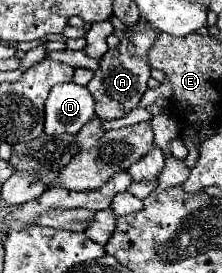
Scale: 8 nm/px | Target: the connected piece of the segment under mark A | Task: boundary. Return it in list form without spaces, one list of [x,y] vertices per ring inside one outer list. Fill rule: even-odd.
[[[139,20],[137,24],[131,24],[125,28],[125,36],[121,38],[119,46],[109,48],[105,52],[99,68],[95,70],[95,76],[87,84],[89,92],[95,98],[95,114],[101,120],[123,118],[125,114],[129,114],[133,108],[139,106],[139,100],[147,90],[147,80],[151,78],[151,66],[149,66],[147,54],[159,34],[161,32],[157,32],[157,28]]]

